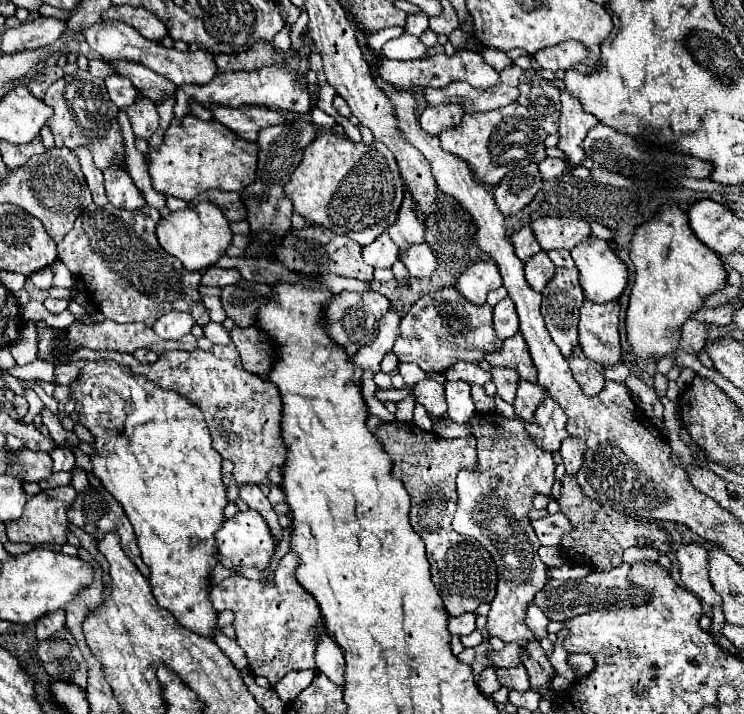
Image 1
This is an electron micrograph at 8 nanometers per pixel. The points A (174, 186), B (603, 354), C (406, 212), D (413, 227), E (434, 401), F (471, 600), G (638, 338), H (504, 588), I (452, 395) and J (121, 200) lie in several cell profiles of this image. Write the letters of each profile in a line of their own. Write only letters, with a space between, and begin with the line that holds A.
A
B
C D
E
F
G
H
I
J

